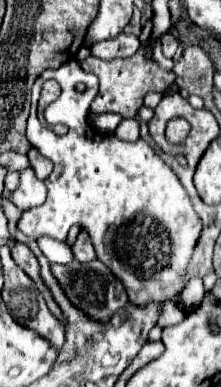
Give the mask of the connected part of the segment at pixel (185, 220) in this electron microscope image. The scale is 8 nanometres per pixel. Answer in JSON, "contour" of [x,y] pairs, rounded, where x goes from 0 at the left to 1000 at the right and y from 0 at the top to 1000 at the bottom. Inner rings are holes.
{"contour":[[[303,158],[267,178],[231,178],[186,189],[149,220],[149,245],[140,245],[140,297],[122,307],[122,359],[131,370],[204,406],[240,416],[240,442],[204,463],[213,483],[213,514],[176,535],[140,535],[104,545],[95,566],[77,571],[77,592],[113,602],[131,618],[176,618],[176,612],[240,612],[258,623],[294,625],[312,592],[330,581],[385,581],[385,592],[412,607],[421,638],[439,649],[439,669],[466,674],[493,695],[511,695],[511,711],[548,721],[548,731],[575,747],[575,762],[593,778],[638,778],[638,773],[729,773],[729,767],[774,767],[801,752],[828,747],[828,705],[837,685],[855,680],[855,664],[873,654],[873,633],[891,628],[891,612],[910,602],[910,571],[891,550],[864,535],[864,519],[810,473],[801,452],[774,442],[765,426],[738,421],[738,411],[692,390],[683,375],[665,375],[647,359],[584,370],[548,364],[511,349],[466,349],[466,344],[412,344],[385,333],[385,297],[403,287],[403,271],[421,251],[439,245],[439,199],[376,189],[348,158]],[[213,204],[249,204],[276,220],[276,245],[249,256],[213,287],[204,307],[213,318],[285,318],[312,328],[303,349],[249,349],[231,333],[195,333],[195,323],[167,307],[158,266],[186,240],[186,220]],[[348,214],[385,214],[394,230],[357,240],[339,225]]]}

